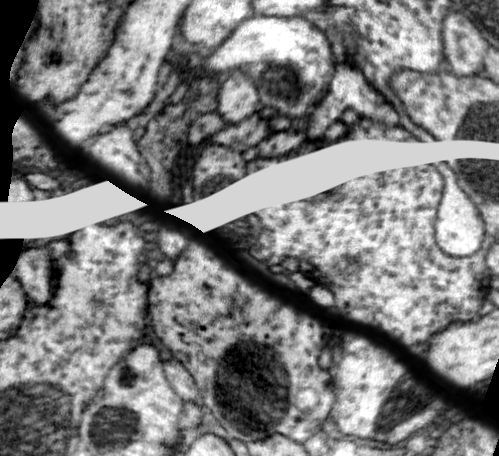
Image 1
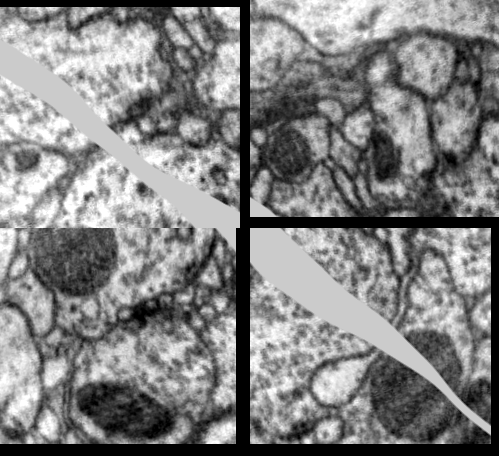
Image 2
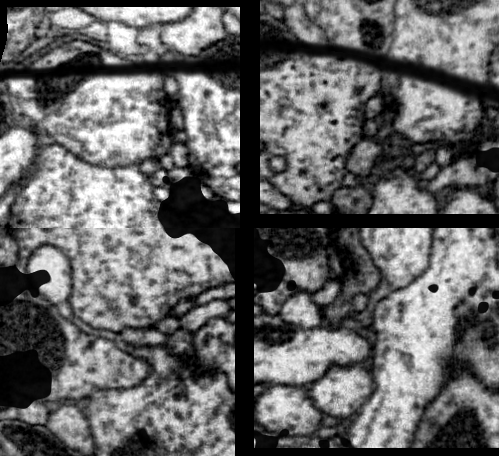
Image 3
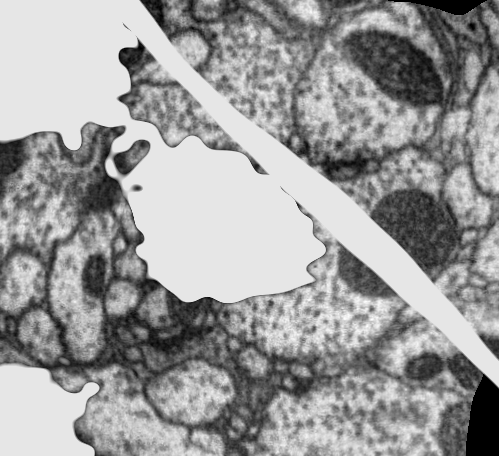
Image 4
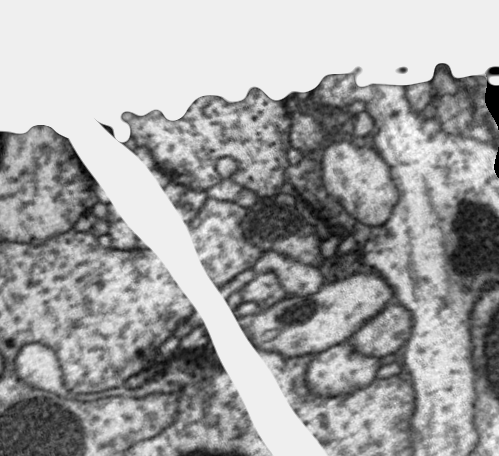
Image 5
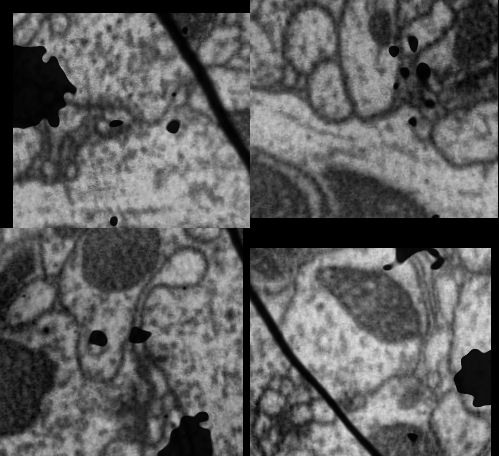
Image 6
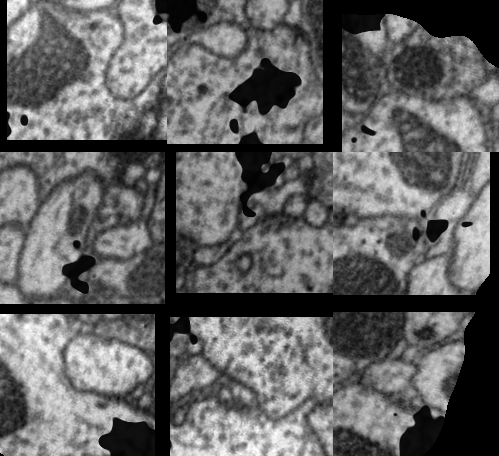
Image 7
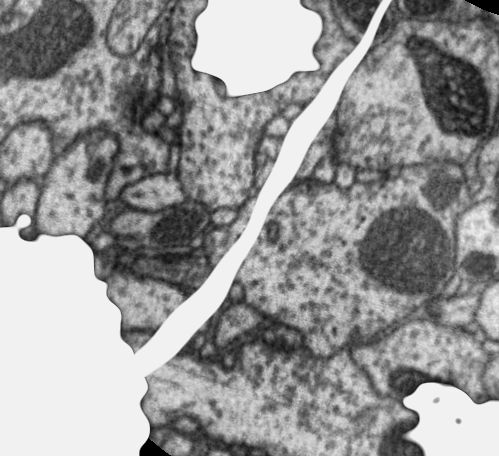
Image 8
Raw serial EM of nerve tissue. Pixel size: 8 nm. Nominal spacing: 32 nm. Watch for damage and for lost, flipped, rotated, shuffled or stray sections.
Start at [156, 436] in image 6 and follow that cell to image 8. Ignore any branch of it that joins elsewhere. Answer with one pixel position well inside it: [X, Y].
[155, 120]

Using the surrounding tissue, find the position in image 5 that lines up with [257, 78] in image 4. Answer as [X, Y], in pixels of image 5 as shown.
[37, 282]

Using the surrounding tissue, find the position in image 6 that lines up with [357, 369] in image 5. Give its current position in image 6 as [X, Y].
[305, 49]

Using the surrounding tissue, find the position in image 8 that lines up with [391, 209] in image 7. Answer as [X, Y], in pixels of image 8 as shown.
[431, 157]

